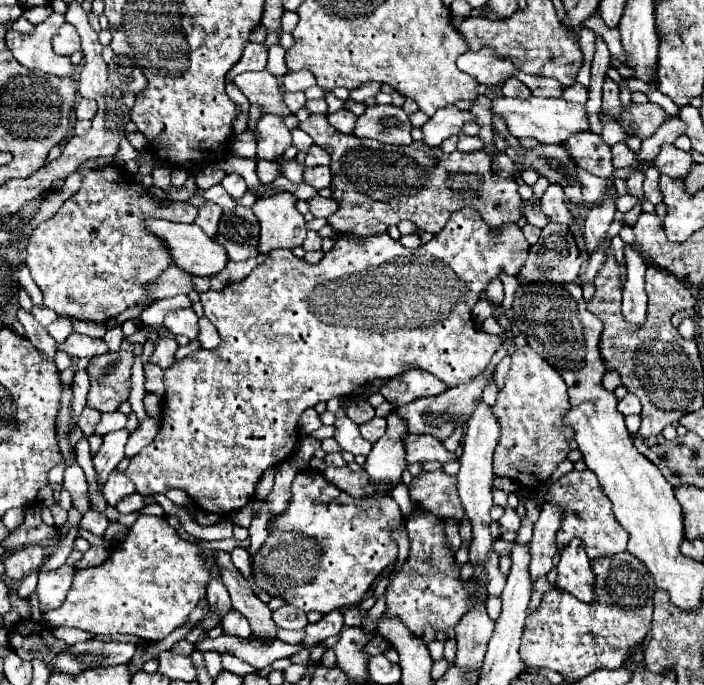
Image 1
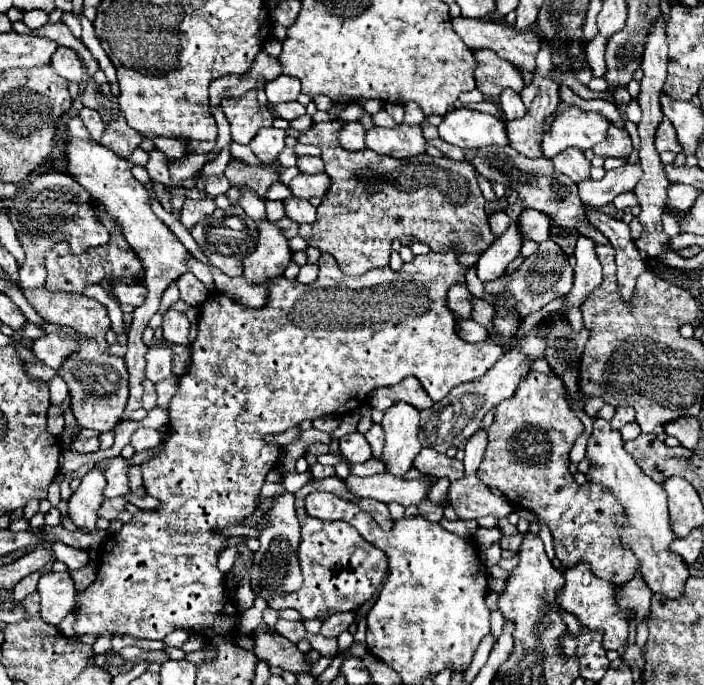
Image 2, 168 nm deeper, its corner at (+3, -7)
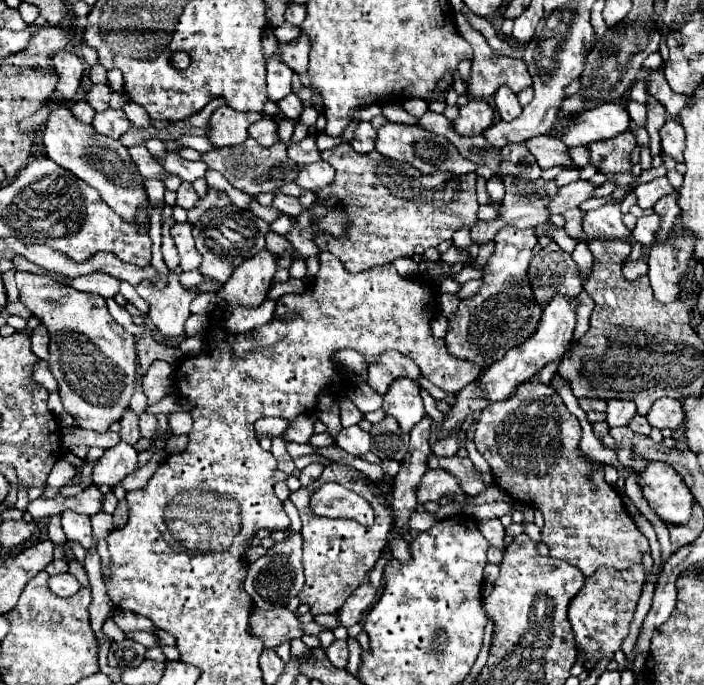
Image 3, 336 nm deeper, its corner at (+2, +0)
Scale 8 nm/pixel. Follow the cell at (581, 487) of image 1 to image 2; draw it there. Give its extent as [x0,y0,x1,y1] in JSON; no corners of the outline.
[478,370,640,584]

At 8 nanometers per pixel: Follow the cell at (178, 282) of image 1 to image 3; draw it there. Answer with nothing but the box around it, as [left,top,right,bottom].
[69,273,121,299]

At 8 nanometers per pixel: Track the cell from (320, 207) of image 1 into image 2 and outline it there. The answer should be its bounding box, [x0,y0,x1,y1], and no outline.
[284,196,316,224]

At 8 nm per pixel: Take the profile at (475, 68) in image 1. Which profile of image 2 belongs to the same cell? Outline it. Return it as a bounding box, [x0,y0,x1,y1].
[476,50,524,96]

